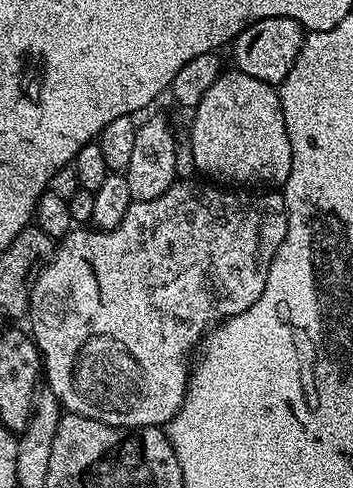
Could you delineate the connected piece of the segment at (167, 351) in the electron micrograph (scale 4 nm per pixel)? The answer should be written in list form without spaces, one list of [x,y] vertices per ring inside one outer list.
[[[178,179],[168,187],[168,191],[164,191],[164,195],[156,199],[131,201],[128,215],[120,219],[115,229],[95,231],[90,227],[75,228],[67,237],[57,242],[53,259],[38,273],[30,292],[28,332],[42,355],[44,381],[45,384],[46,381],[50,384],[47,385],[48,391],[58,400],[65,412],[84,415],[100,423],[119,425],[122,429],[165,426],[180,411],[186,398],[192,372],[191,357],[196,346],[215,325],[248,311],[248,307],[252,307],[252,303],[260,299],[264,283],[268,283],[270,264],[280,243],[284,243],[288,227],[285,196],[278,191],[231,191],[229,188],[215,187],[210,183],[202,184],[206,185]]]

